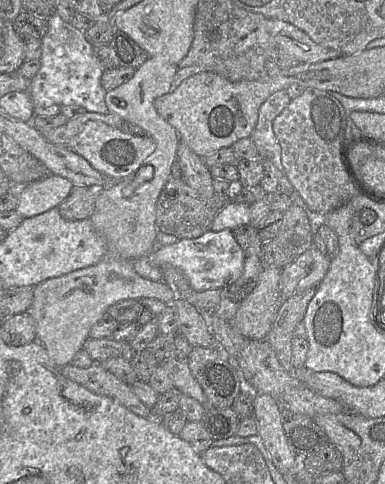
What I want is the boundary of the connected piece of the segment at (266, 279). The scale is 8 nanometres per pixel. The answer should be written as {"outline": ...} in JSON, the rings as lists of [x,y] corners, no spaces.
{"outline":[[[264,267],[259,282],[246,296],[230,325],[250,340],[265,340],[284,303],[280,292],[281,269]]]}

